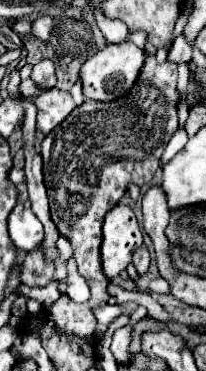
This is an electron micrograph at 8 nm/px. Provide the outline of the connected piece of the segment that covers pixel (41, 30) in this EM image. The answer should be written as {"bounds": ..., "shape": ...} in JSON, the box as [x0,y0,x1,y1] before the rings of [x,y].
{"bounds":[33,16,53,42],"shape":[[[39,16],[39,18],[33,22],[33,34],[35,34],[35,38],[41,40],[41,42],[47,42],[47,40],[49,40],[51,28],[53,28],[51,16]]]}

